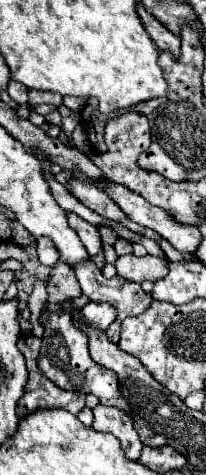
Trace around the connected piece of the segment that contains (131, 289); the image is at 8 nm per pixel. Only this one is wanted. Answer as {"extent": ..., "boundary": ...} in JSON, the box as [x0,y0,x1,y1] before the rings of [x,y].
{"extent":[74,261,154,323],"boundary":[[[92,261],[76,265],[74,271],[82,293],[94,303],[110,303],[118,311],[118,323],[130,315],[144,313],[154,301],[154,297],[146,293],[138,283],[132,283],[120,275],[106,279]]]}

